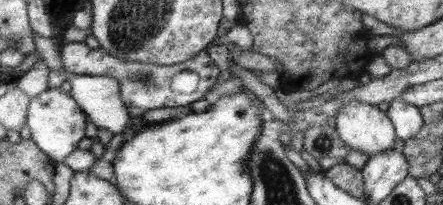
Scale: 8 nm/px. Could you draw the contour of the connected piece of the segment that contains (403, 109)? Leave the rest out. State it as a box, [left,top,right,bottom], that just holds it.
[387,100,423,142]

